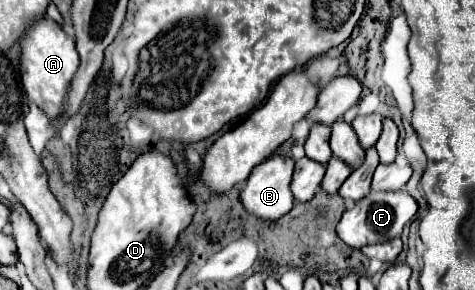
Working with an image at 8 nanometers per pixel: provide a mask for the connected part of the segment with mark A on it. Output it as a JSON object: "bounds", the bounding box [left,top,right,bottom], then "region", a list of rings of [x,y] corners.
{"bounds":[20,19,80,121],"region":[[[42,19],[30,27],[22,39],[20,77],[28,97],[46,113],[50,121],[58,121],[66,113],[66,99],[70,83],[80,67],[80,55],[74,41],[62,31],[62,27],[50,19]]]}

